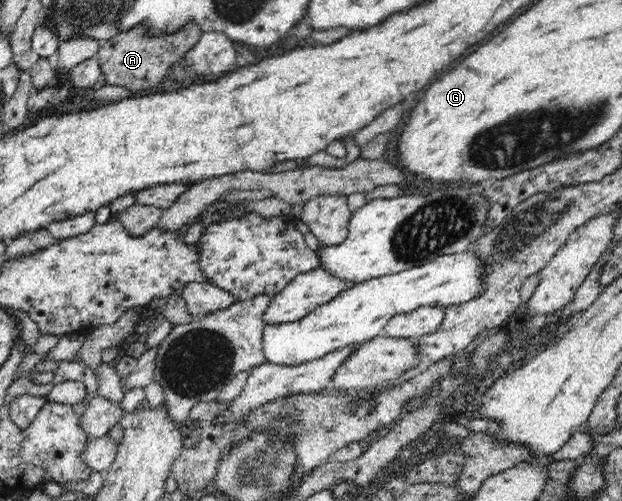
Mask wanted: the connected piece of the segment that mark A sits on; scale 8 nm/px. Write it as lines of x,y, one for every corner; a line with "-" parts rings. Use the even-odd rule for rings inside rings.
187,24
178,31
160,35
149,35
143,25
120,32
109,40
101,42
95,54
102,70
102,83
126,86
131,91
153,88
165,80
170,68
200,41
201,35
201,27
197,24

